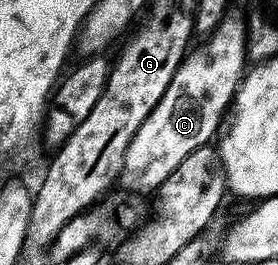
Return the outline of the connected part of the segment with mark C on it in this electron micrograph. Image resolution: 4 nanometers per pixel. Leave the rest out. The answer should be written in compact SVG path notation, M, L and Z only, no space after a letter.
M227 16L202 44L204 46L201 51L197 54L192 53L183 59L173 80L169 80L169 88L165 88L165 96L161 96L157 108L153 108L145 124L137 128L123 161L121 186L123 182L125 189L136 190L139 194L147 194L150 190L151 193L158 191L163 181L177 168L177 164L181 164L181 160L185 160L189 152L208 145L216 137L220 127L224 125L225 115L235 101L235 94L239 91L239 84L243 81L245 71L249 66L249 30L244 19L242 22L239 18Z

